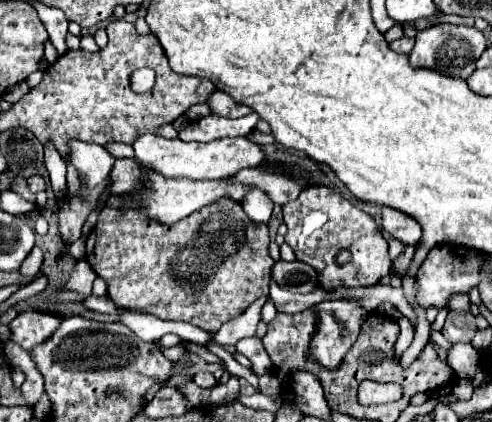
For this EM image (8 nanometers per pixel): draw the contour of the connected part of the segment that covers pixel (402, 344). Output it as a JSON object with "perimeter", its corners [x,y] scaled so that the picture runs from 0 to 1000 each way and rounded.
{"perimeter":[[[817,751],[817,756],[809,761],[809,770],[813,770],[813,794],[809,794],[809,803],[805,803],[805,832],[801,832],[801,846],[805,846],[805,851],[817,846],[817,836],[833,822],[833,813],[837,813],[837,803],[841,803],[841,780],[837,780],[837,770],[833,770],[833,761],[829,761],[825,751]]]}

